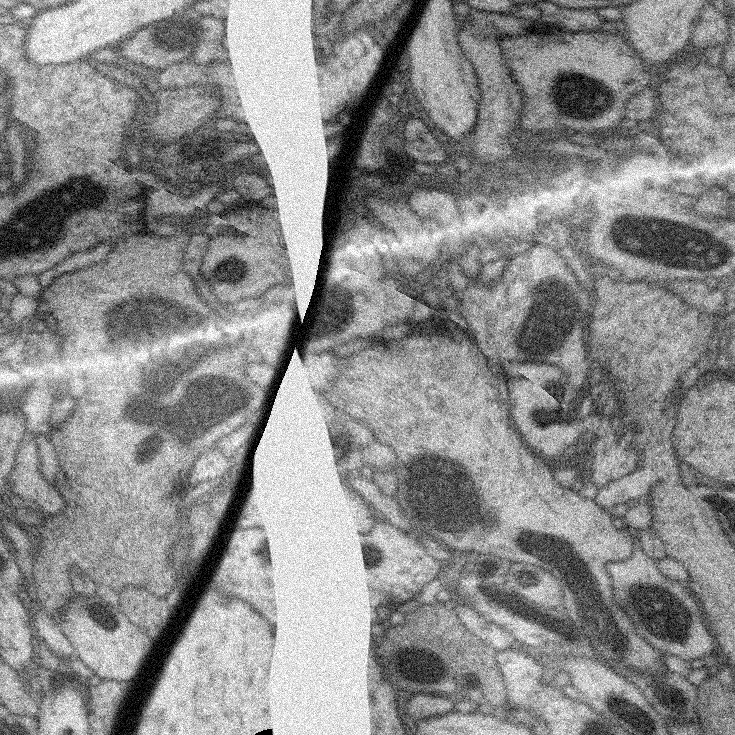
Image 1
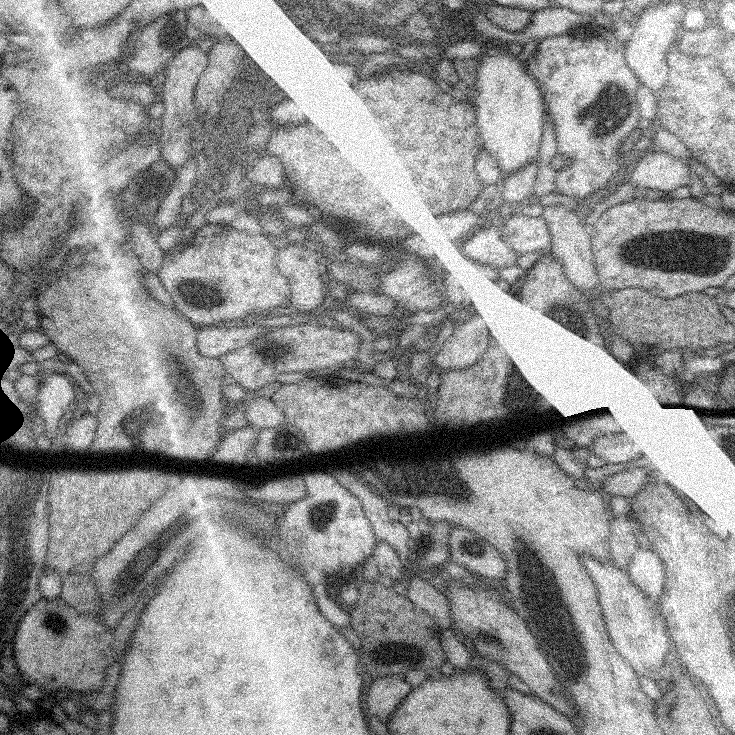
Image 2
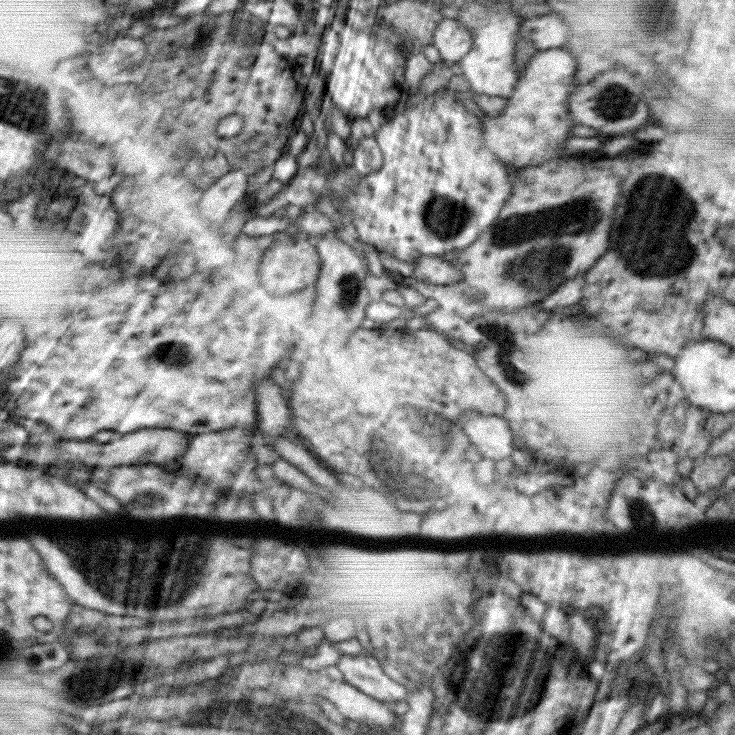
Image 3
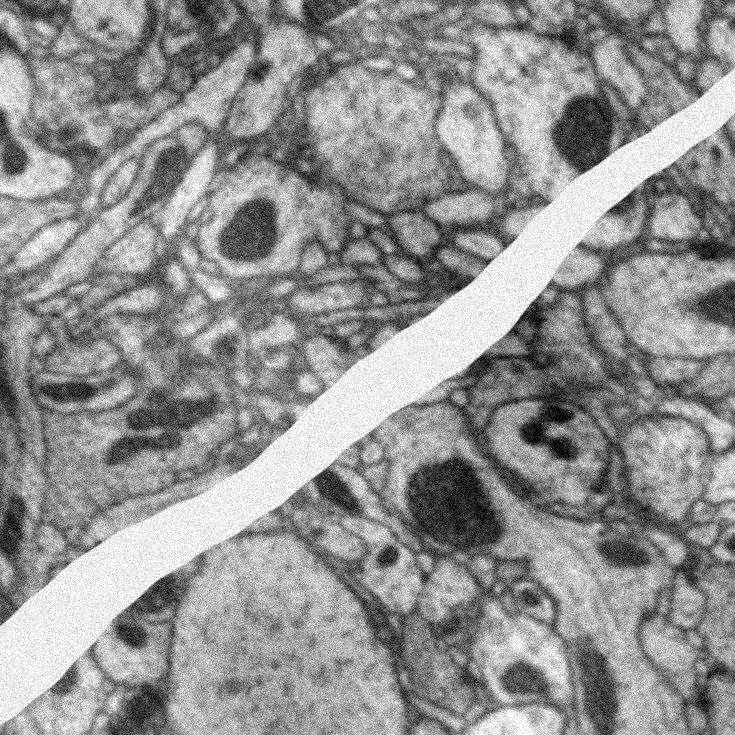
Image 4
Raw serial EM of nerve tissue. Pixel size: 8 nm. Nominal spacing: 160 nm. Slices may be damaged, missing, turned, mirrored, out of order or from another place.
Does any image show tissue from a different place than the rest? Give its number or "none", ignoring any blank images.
3

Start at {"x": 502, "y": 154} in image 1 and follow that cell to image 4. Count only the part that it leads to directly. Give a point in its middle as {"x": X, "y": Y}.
{"x": 473, "y": 207}

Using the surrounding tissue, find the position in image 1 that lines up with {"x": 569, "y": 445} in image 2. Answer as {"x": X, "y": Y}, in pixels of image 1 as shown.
{"x": 611, "y": 481}

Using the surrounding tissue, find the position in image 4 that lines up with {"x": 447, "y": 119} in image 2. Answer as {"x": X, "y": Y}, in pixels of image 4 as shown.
{"x": 403, "y": 108}

